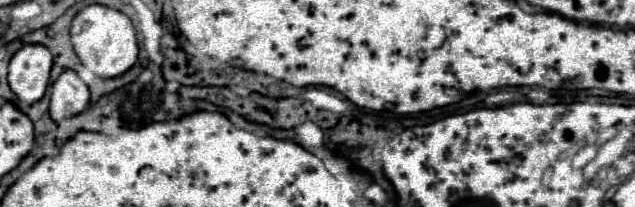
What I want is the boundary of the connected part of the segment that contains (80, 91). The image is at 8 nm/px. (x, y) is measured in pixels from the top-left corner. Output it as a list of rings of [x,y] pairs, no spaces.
[[[65,69],[51,85],[51,117],[55,121],[81,113],[89,103],[89,87],[73,69]]]

